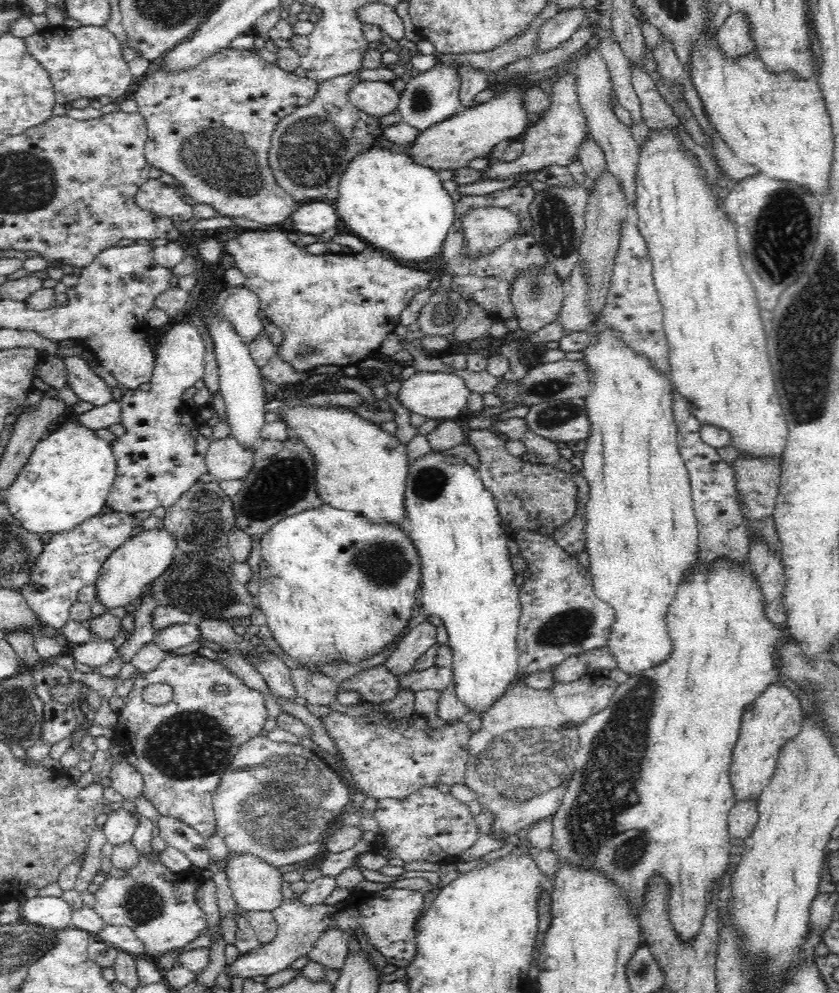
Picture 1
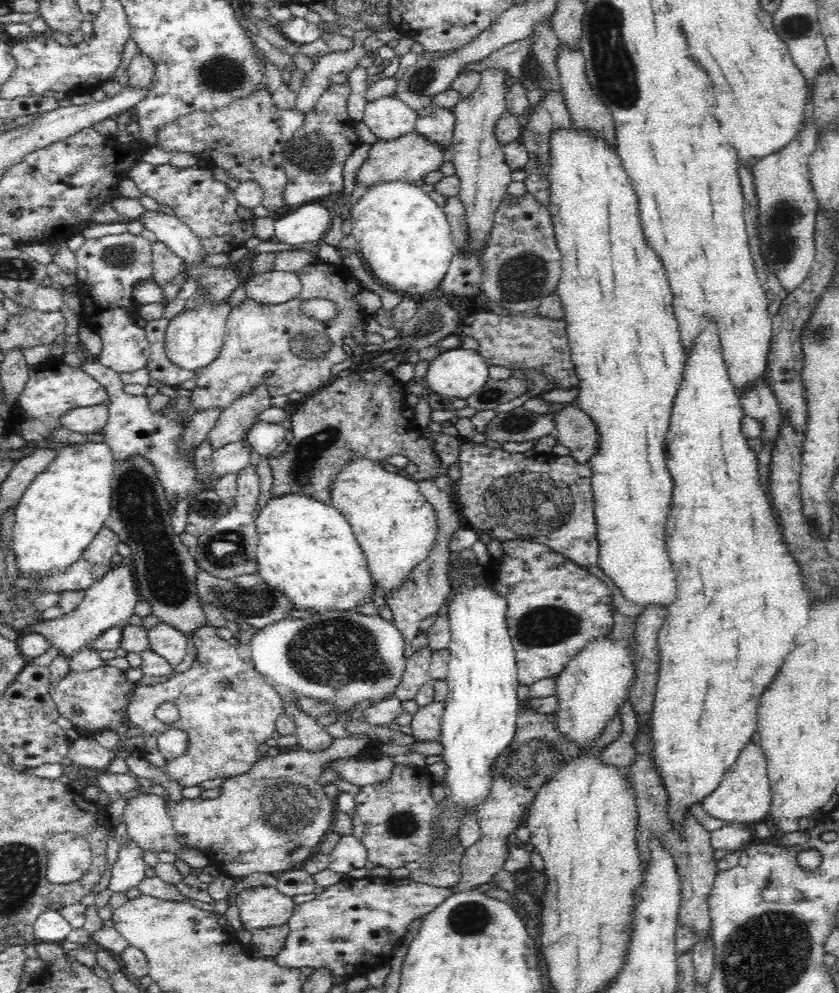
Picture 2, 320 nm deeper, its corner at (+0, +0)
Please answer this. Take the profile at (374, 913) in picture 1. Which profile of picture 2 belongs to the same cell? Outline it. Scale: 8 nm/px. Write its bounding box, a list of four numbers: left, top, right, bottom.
[273,874,452,977]

